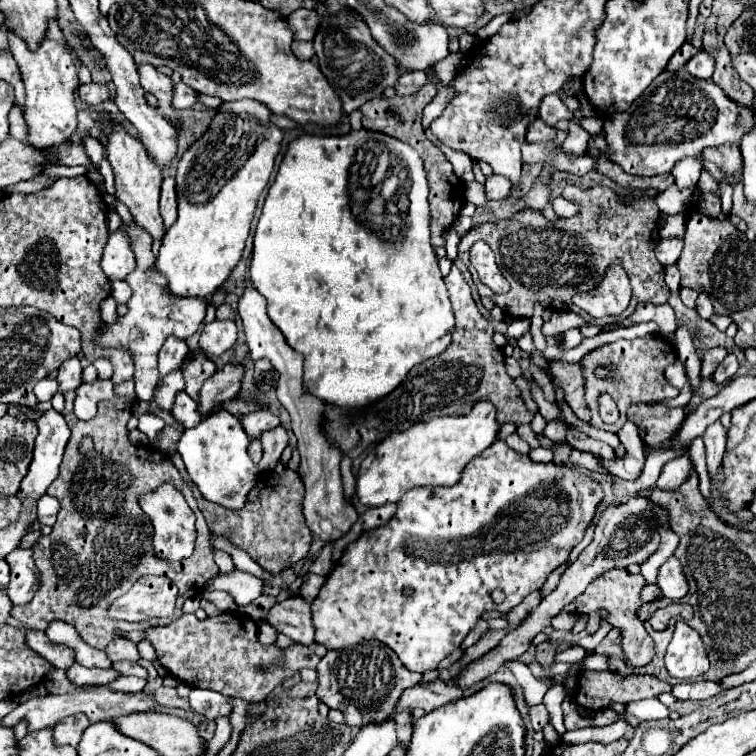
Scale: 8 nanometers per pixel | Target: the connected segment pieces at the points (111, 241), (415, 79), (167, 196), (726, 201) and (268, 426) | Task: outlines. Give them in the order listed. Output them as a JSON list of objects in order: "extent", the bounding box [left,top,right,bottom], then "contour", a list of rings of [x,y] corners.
[{"extent":[102,228,136,280],"contour":[[[118,228],[108,236],[108,244],[102,254],[102,270],[110,280],[124,280],[128,272],[136,268],[136,258],[130,248],[128,234]]]},{"extent":[394,72,426,96],"contour":[[[406,72],[400,76],[400,80],[394,84],[396,96],[412,96],[426,84],[424,72]]]},{"extent":[160,176,176,228],"contour":[[[168,176],[162,182],[160,214],[164,218],[164,226],[170,228],[174,224],[174,220],[176,220],[176,180],[174,180],[174,176]]]},{"extent":[720,186,732,220],"contour":[[[720,186],[722,190],[722,214],[726,214],[726,220],[730,220],[730,208],[732,208],[732,186]]]},{"extent":[242,408,280,438],"contour":[[[260,408],[258,412],[250,412],[250,414],[242,416],[242,426],[244,426],[244,430],[246,430],[246,434],[248,434],[250,438],[256,438],[256,436],[260,436],[262,432],[272,430],[272,428],[276,428],[278,424],[280,424],[280,418],[274,416],[268,408]]]}]

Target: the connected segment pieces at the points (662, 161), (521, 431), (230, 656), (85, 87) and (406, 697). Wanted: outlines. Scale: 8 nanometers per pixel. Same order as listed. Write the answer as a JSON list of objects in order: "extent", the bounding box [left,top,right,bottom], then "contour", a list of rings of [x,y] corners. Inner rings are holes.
[{"extent":[602,70,752,176],"contour":[[[686,70],[662,72],[630,108],[604,120],[602,130],[608,144],[604,156],[628,174],[658,176],[670,172],[680,158],[698,158],[706,146],[720,146],[724,142],[740,144],[740,138],[752,126],[752,108],[734,104],[714,82],[700,80]]]},{"extent":[518,424,540,448],"contour":[[[522,424],[522,426],[518,426],[518,436],[522,438],[522,440],[526,440],[528,444],[530,444],[530,448],[538,448],[540,446],[540,442],[538,442],[538,438],[536,438],[536,434],[532,432],[532,428],[528,426],[528,424]]]},{"extent":[176,612,320,702],"contour":[[[240,612],[222,614],[222,652],[206,652],[206,648],[202,648],[200,652],[190,652],[190,664],[186,666],[186,670],[182,670],[182,674],[176,672],[176,676],[182,682],[188,682],[196,688],[208,688],[224,696],[244,698],[248,702],[260,702],[266,700],[274,686],[296,674],[300,668],[316,669],[320,658],[314,652],[310,652],[308,646],[293,643],[286,650],[280,650],[274,644],[264,646],[258,642],[256,630],[256,622]],[[276,658],[284,658],[286,666],[272,668],[268,672],[258,670],[258,664],[270,664]]]},{"extent":[78,82,110,106],"contour":[[[90,82],[90,84],[82,84],[78,88],[78,96],[84,104],[88,106],[96,106],[96,104],[102,104],[108,96],[110,96],[110,88],[106,84],[96,84],[96,82]]]},{"extent":[398,680,464,712],"contour":[[[436,680],[432,684],[416,684],[408,690],[398,700],[398,710],[402,708],[422,708],[424,712],[432,712],[448,702],[456,702],[464,698],[464,692],[460,692],[454,686],[444,684],[442,680]]]}]

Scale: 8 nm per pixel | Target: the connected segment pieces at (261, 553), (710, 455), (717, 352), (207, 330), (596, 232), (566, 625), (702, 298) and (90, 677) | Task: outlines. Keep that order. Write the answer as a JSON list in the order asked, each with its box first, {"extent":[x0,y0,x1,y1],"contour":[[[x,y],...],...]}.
[{"extent":[204,468,312,574],"contour":[[[290,468],[284,470],[282,480],[276,480],[274,472],[260,474],[254,490],[248,496],[248,502],[242,510],[226,510],[214,502],[204,498],[204,518],[214,534],[226,534],[240,550],[248,552],[256,564],[260,564],[266,572],[278,574],[284,568],[290,568],[298,560],[306,558],[312,532],[306,526],[302,514],[302,498],[304,498],[304,484],[296,472]]]},{"extent":[702,420,726,476],"contour":[[[720,420],[712,422],[704,436],[702,436],[704,444],[706,444],[706,460],[708,460],[708,472],[710,476],[716,474],[718,466],[722,464],[722,456],[724,456],[724,450],[726,450],[726,430],[722,426]]]},{"extent":[702,348,728,378],"contour":[[[712,348],[712,350],[708,350],[704,360],[702,360],[702,376],[704,378],[712,378],[712,374],[716,372],[718,364],[726,358],[726,354],[728,354],[726,348]]]},{"extent":[200,320,236,356],"contour":[[[214,320],[204,326],[200,334],[200,348],[210,356],[222,356],[236,342],[236,324],[234,320]]]},{"extent":[458,184,670,324],"contour":[[[570,184],[564,188],[562,196],[580,208],[572,218],[558,218],[552,222],[536,210],[522,210],[508,220],[480,224],[462,238],[458,244],[458,256],[466,262],[479,295],[487,297],[489,290],[471,266],[468,254],[474,242],[484,240],[496,254],[496,264],[512,286],[510,292],[494,296],[496,306],[504,308],[508,316],[532,318],[534,304],[540,302],[548,310],[576,312],[590,324],[600,324],[602,320],[594,320],[586,312],[572,308],[572,296],[576,292],[590,292],[598,288],[606,268],[612,264],[620,264],[630,278],[632,300],[626,308],[630,314],[634,312],[636,304],[646,302],[646,298],[660,298],[660,304],[667,303],[670,290],[664,282],[664,266],[654,254],[658,244],[660,210],[652,198],[642,196],[632,204],[620,204],[612,188],[594,186],[580,190],[578,186]]]},{"extent":[551,611,576,630],"contour":[[[562,611],[551,620],[551,625],[556,630],[571,630],[575,625],[576,616]]]},{"extent":[696,292,714,320],"contour":[[[700,292],[698,300],[696,300],[696,312],[700,318],[708,320],[712,314],[714,314],[714,308],[712,308],[712,302],[708,300],[708,294],[706,292]]]},{"extent":[66,664,120,686],"contour":[[[74,664],[72,668],[66,670],[66,676],[76,686],[94,686],[94,684],[110,684],[110,682],[114,682],[120,676],[120,672],[116,672],[114,668],[102,670],[102,668],[84,668],[80,664]]]}]

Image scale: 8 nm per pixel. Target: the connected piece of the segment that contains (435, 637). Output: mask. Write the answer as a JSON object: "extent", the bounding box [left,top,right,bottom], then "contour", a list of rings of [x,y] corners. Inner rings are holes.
{"extent":[312,440,604,672],"contour":[[[496,440],[490,448],[486,448],[480,456],[472,458],[460,480],[454,484],[454,486],[438,486],[438,488],[412,488],[410,492],[404,494],[404,498],[398,502],[398,512],[396,516],[380,526],[380,528],[374,528],[374,530],[366,530],[362,532],[354,542],[350,542],[346,546],[346,552],[342,554],[342,558],[336,562],[336,566],[332,568],[332,572],[326,576],[326,582],[324,586],[320,588],[320,594],[316,596],[316,600],[312,602],[312,620],[316,624],[316,642],[322,644],[326,650],[340,650],[340,648],[348,648],[348,646],[354,646],[354,644],[360,644],[364,640],[378,640],[378,642],[384,642],[386,646],[390,646],[400,662],[412,670],[412,672],[426,672],[426,670],[434,670],[438,668],[440,660],[444,660],[454,648],[458,648],[462,644],[462,640],[468,636],[468,632],[476,626],[476,622],[480,620],[480,616],[486,612],[486,610],[498,610],[498,612],[510,612],[514,606],[518,606],[530,592],[534,590],[540,590],[544,586],[544,582],[548,580],[548,576],[558,568],[562,566],[566,560],[568,560],[568,554],[570,550],[584,538],[584,532],[586,528],[592,524],[592,518],[596,514],[596,508],[598,504],[602,502],[604,498],[604,492],[602,492],[602,486],[578,472],[578,470],[572,470],[564,464],[554,464],[554,462],[548,462],[548,464],[538,464],[538,462],[532,462],[528,456],[522,456],[518,454],[516,450],[512,450],[506,442],[502,440]],[[410,588],[412,594],[404,594],[404,590]],[[492,590],[504,590],[506,592],[506,600],[502,604],[494,604],[490,594]]]}

